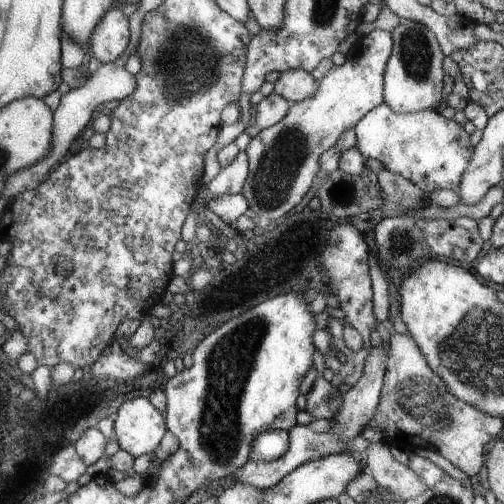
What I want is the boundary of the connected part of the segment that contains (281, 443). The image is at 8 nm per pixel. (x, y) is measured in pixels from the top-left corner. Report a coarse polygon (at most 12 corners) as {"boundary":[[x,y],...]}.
{"boundary":[[287,431],[262,432],[253,441],[250,460],[268,463],[289,448]]}

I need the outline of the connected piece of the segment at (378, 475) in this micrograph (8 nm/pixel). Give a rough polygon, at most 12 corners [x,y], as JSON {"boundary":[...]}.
{"boundary":[[383,442],[371,443],[364,472],[406,501],[428,490]]}

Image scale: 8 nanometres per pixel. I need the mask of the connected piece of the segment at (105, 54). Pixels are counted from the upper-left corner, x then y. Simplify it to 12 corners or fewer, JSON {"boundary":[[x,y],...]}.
{"boundary":[[114,8],[98,24],[88,48],[102,64],[130,43],[129,18]]}

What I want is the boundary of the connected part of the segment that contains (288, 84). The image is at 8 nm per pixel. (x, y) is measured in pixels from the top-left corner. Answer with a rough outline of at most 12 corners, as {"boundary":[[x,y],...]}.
{"boundary":[[304,70],[282,71],[275,94],[298,103],[320,82]]}

